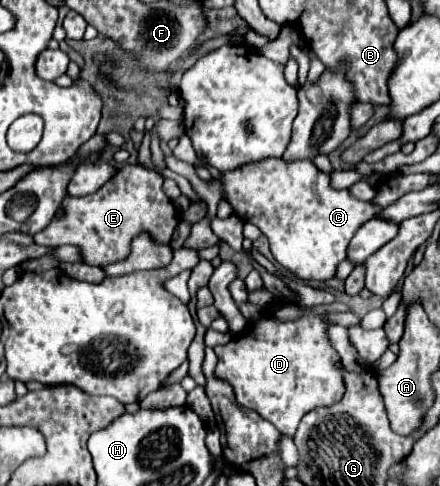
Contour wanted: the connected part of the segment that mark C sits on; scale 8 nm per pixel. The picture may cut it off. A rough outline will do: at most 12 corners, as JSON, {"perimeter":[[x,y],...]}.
{"perimeter":[[267,158],[200,180],[208,204],[184,246],[220,241],[226,196],[302,280],[330,280],[380,208],[332,190],[310,160]]}

